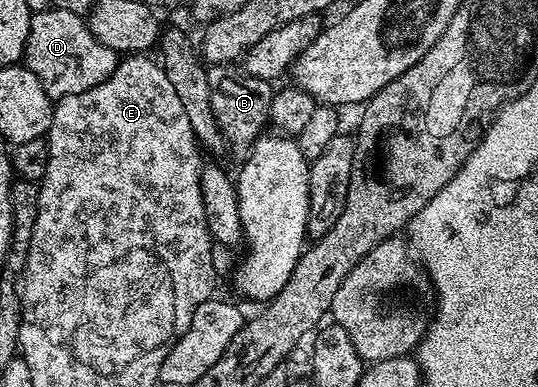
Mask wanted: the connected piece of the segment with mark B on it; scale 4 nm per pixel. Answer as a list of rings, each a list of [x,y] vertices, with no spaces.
[[[234,63],[210,65],[207,77],[213,118],[217,118],[217,126],[221,126],[221,134],[225,138],[230,155],[235,155],[236,161],[242,162],[251,155],[251,149],[268,127],[272,85],[261,78],[253,78]]]

